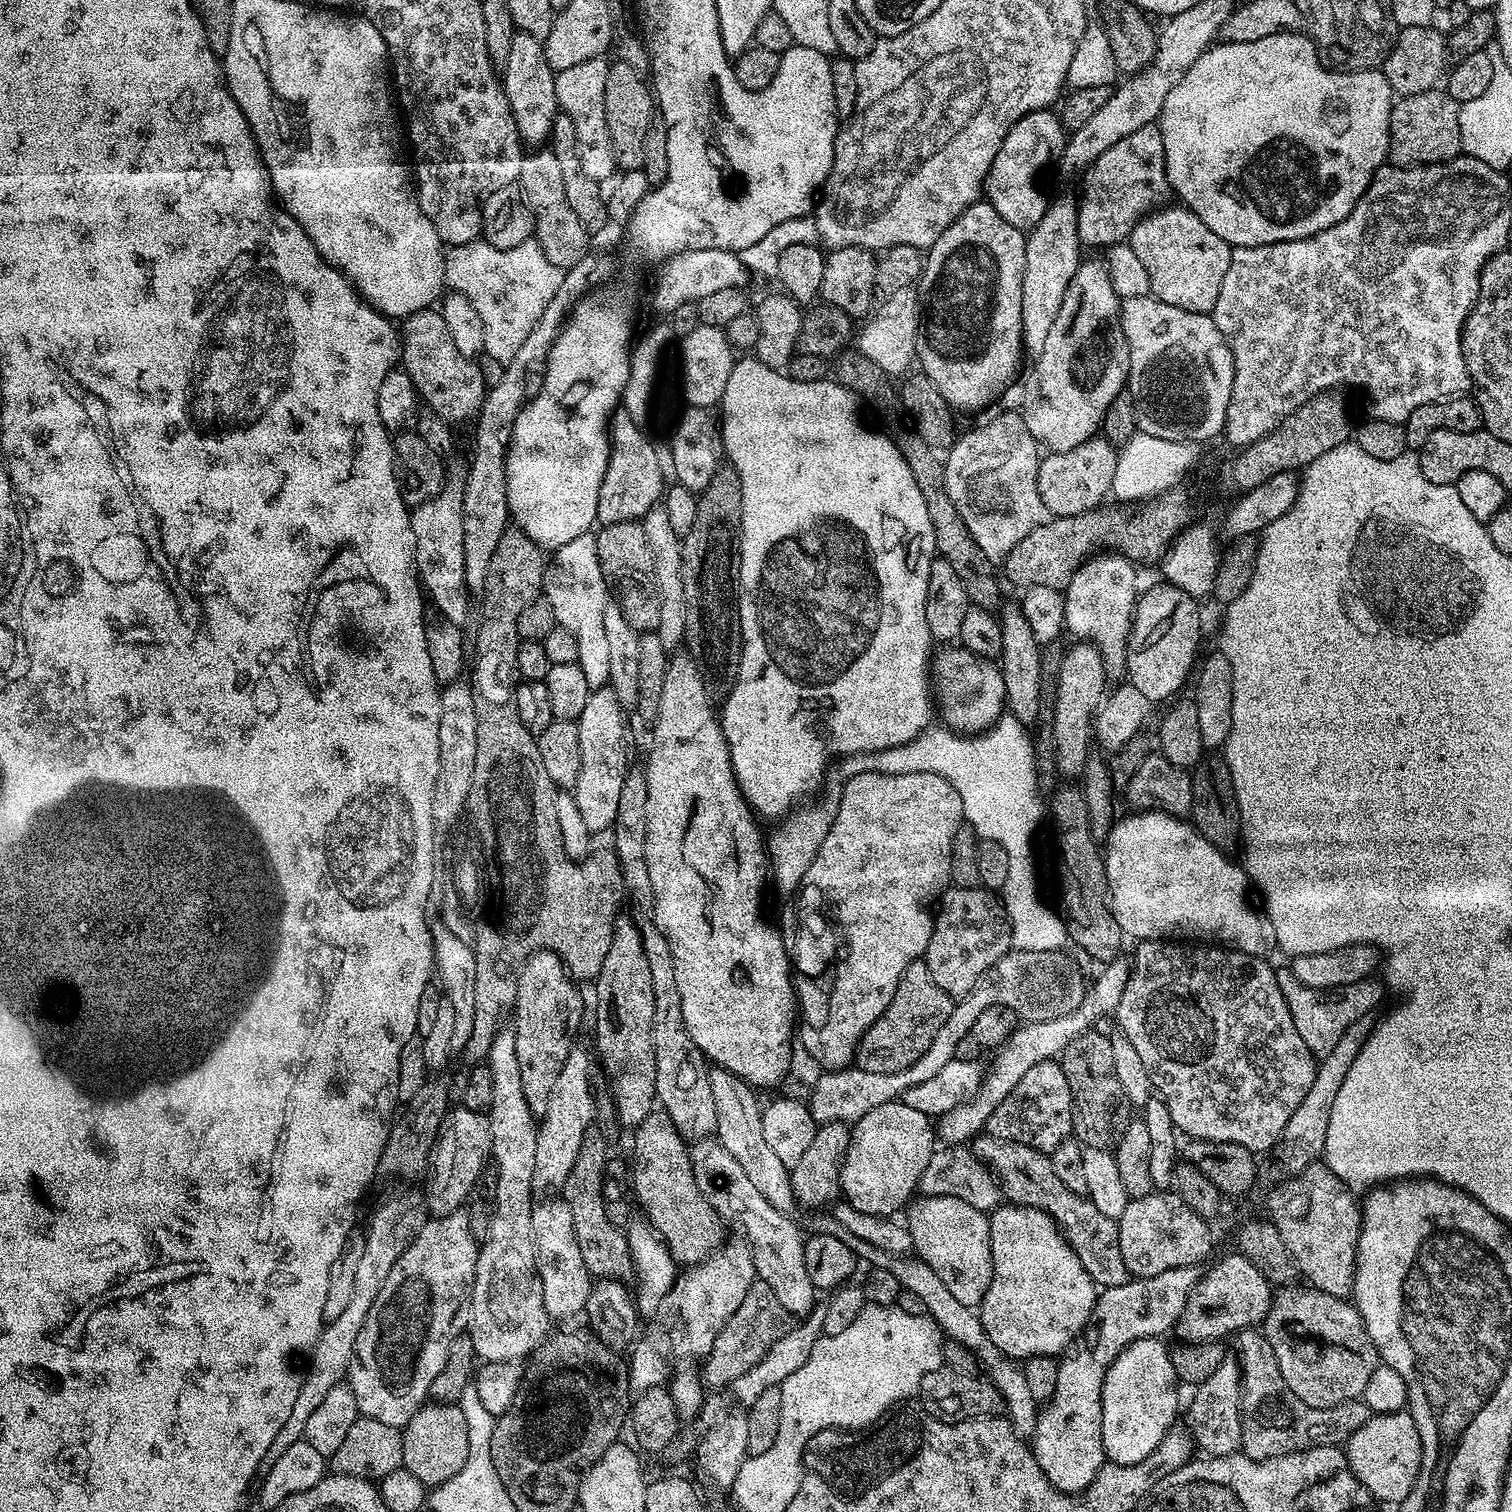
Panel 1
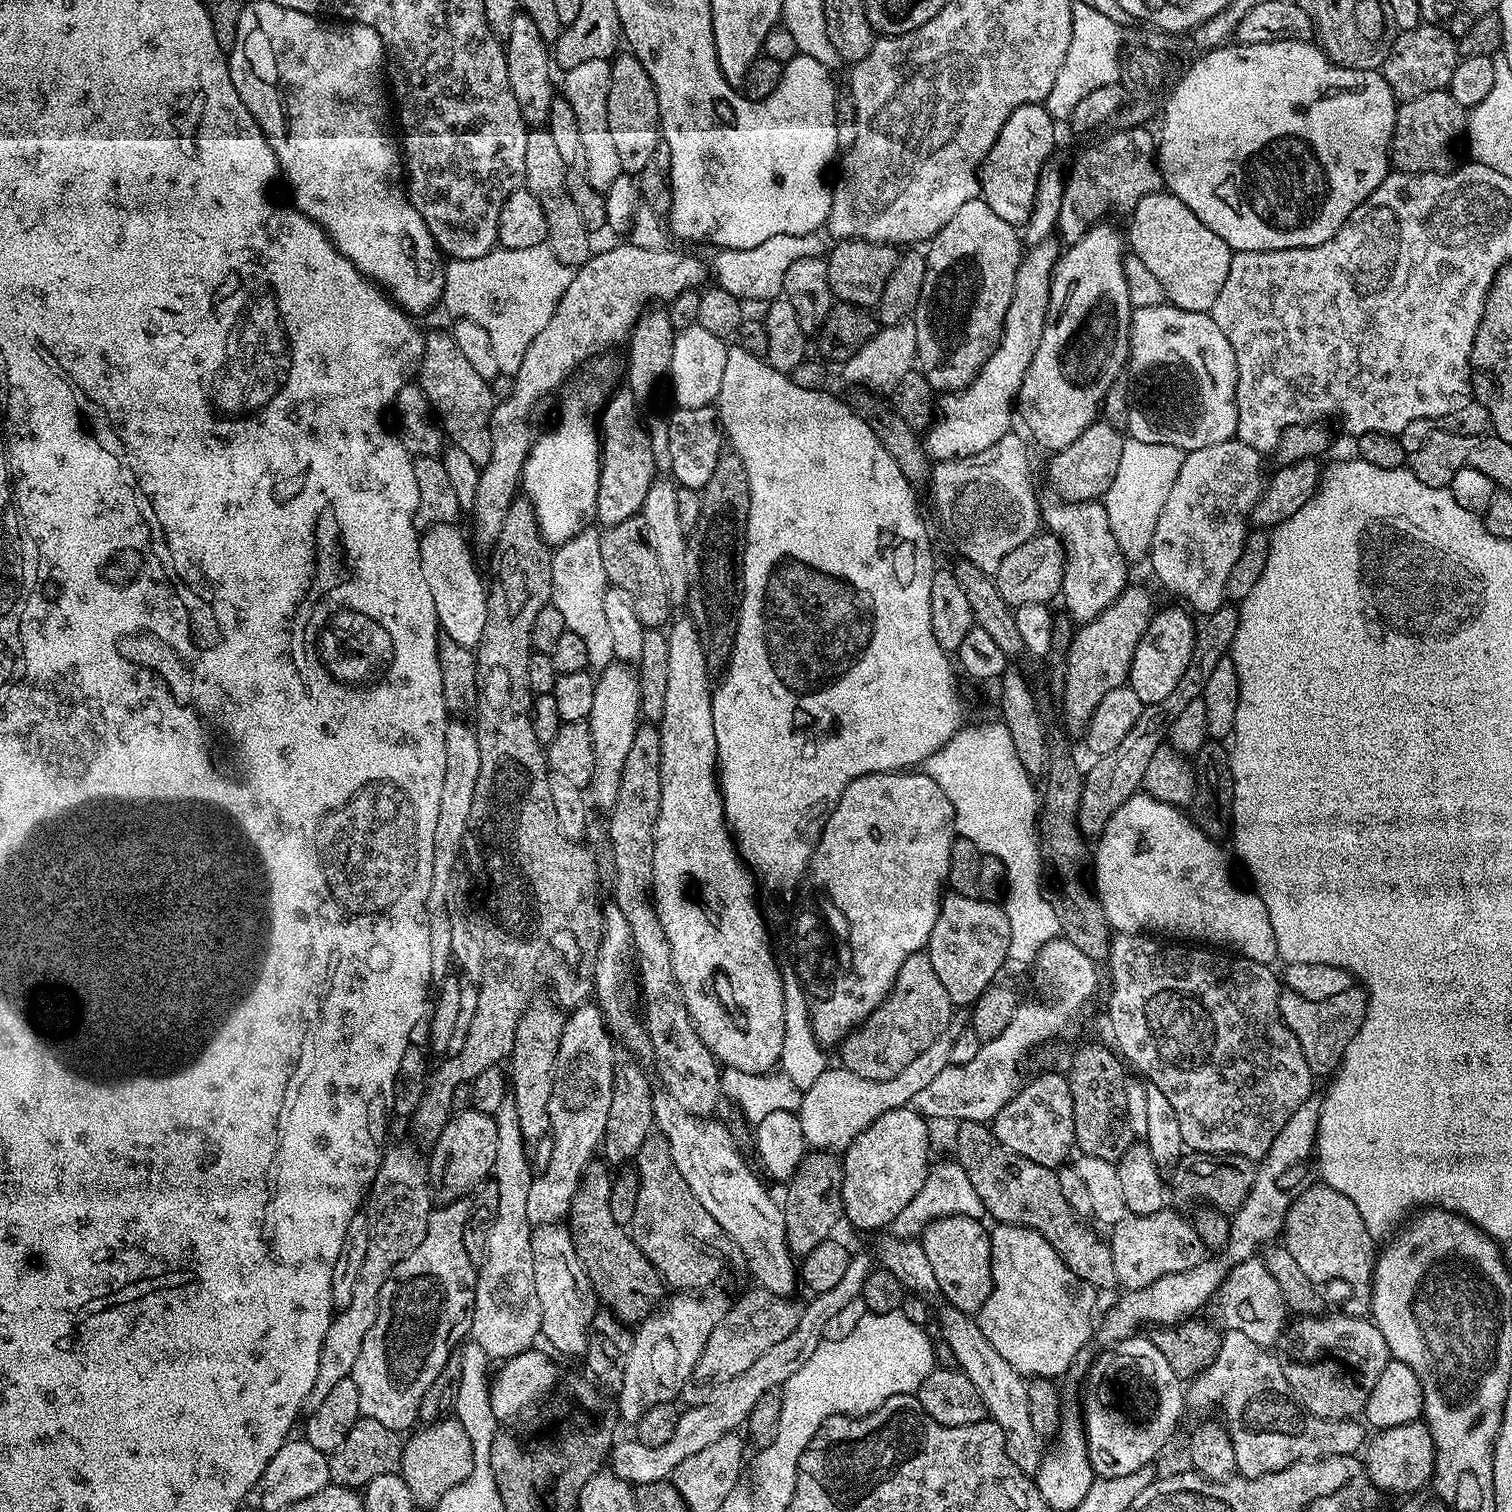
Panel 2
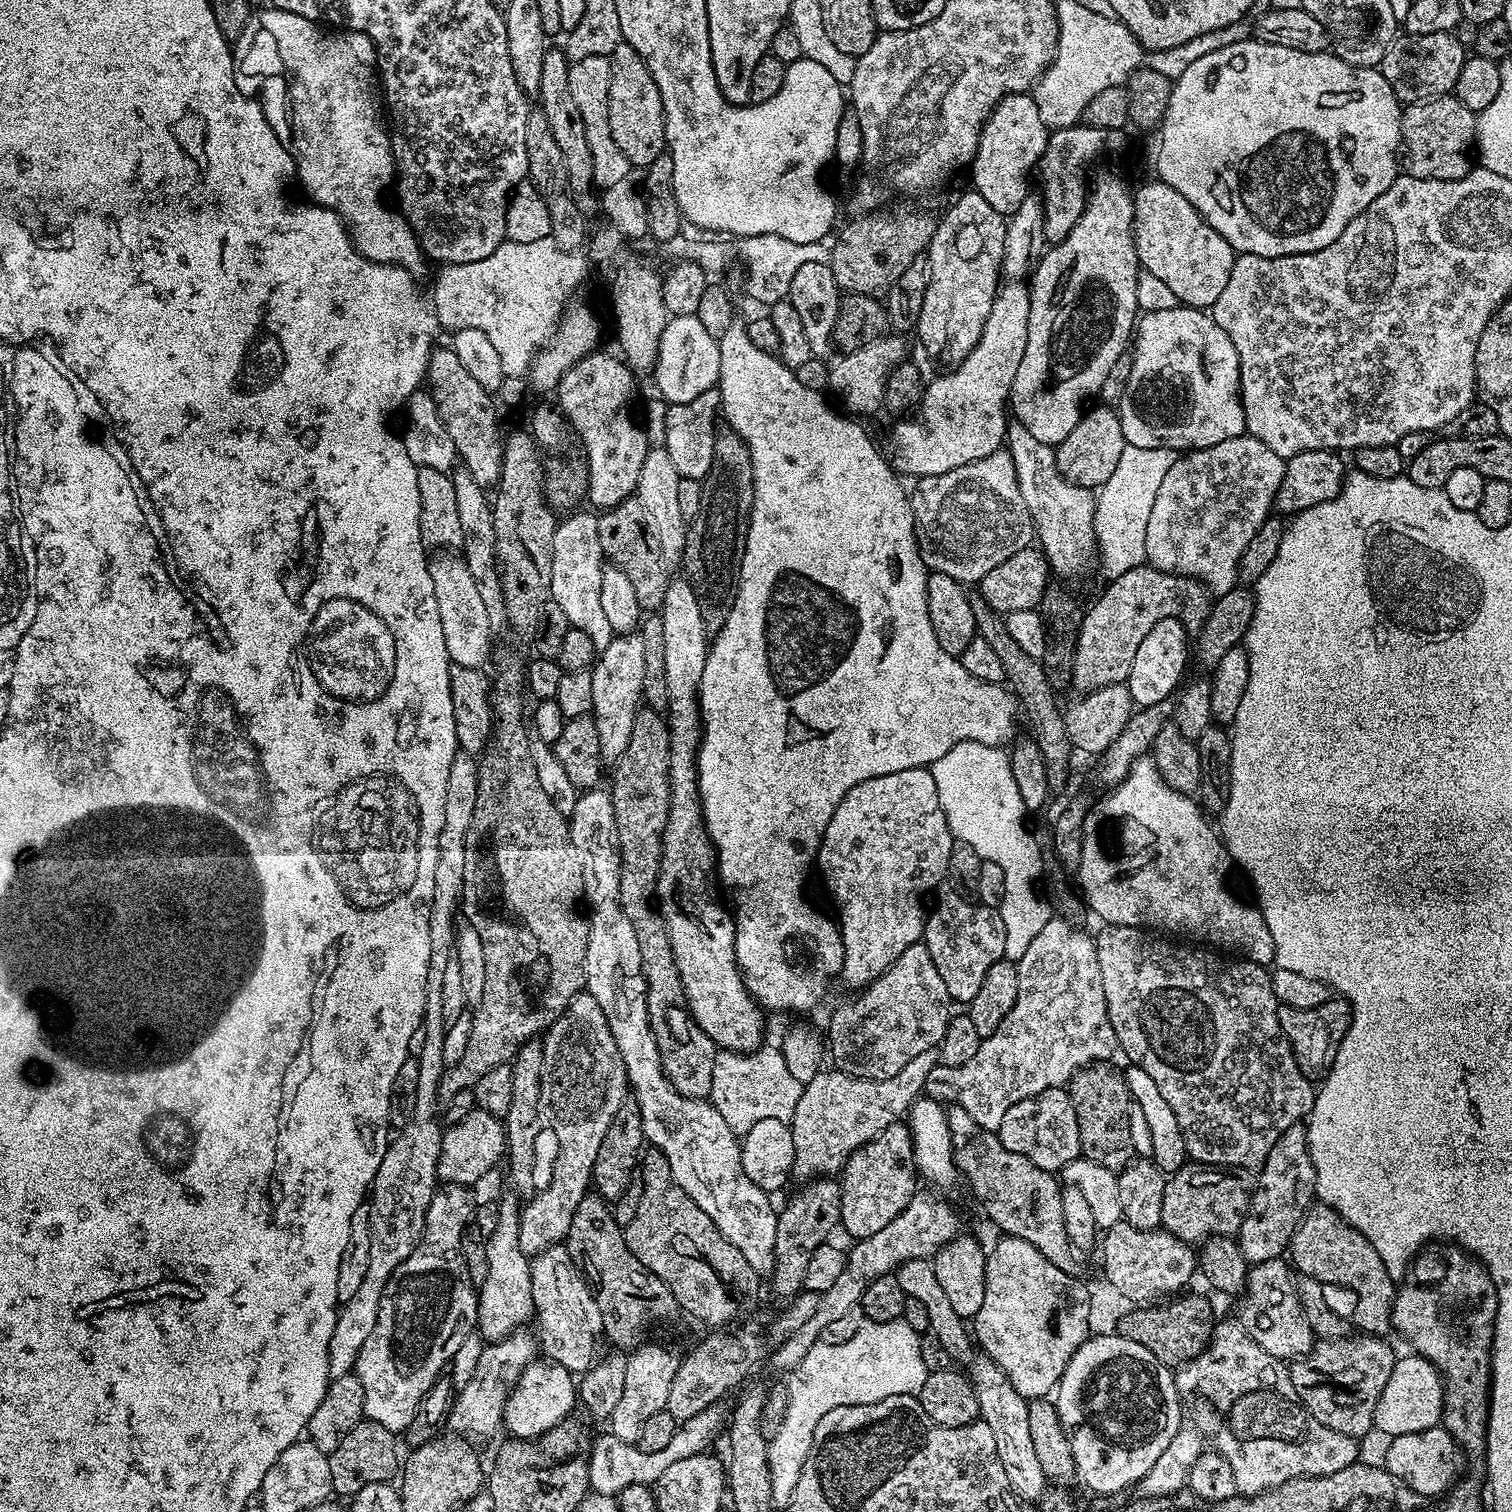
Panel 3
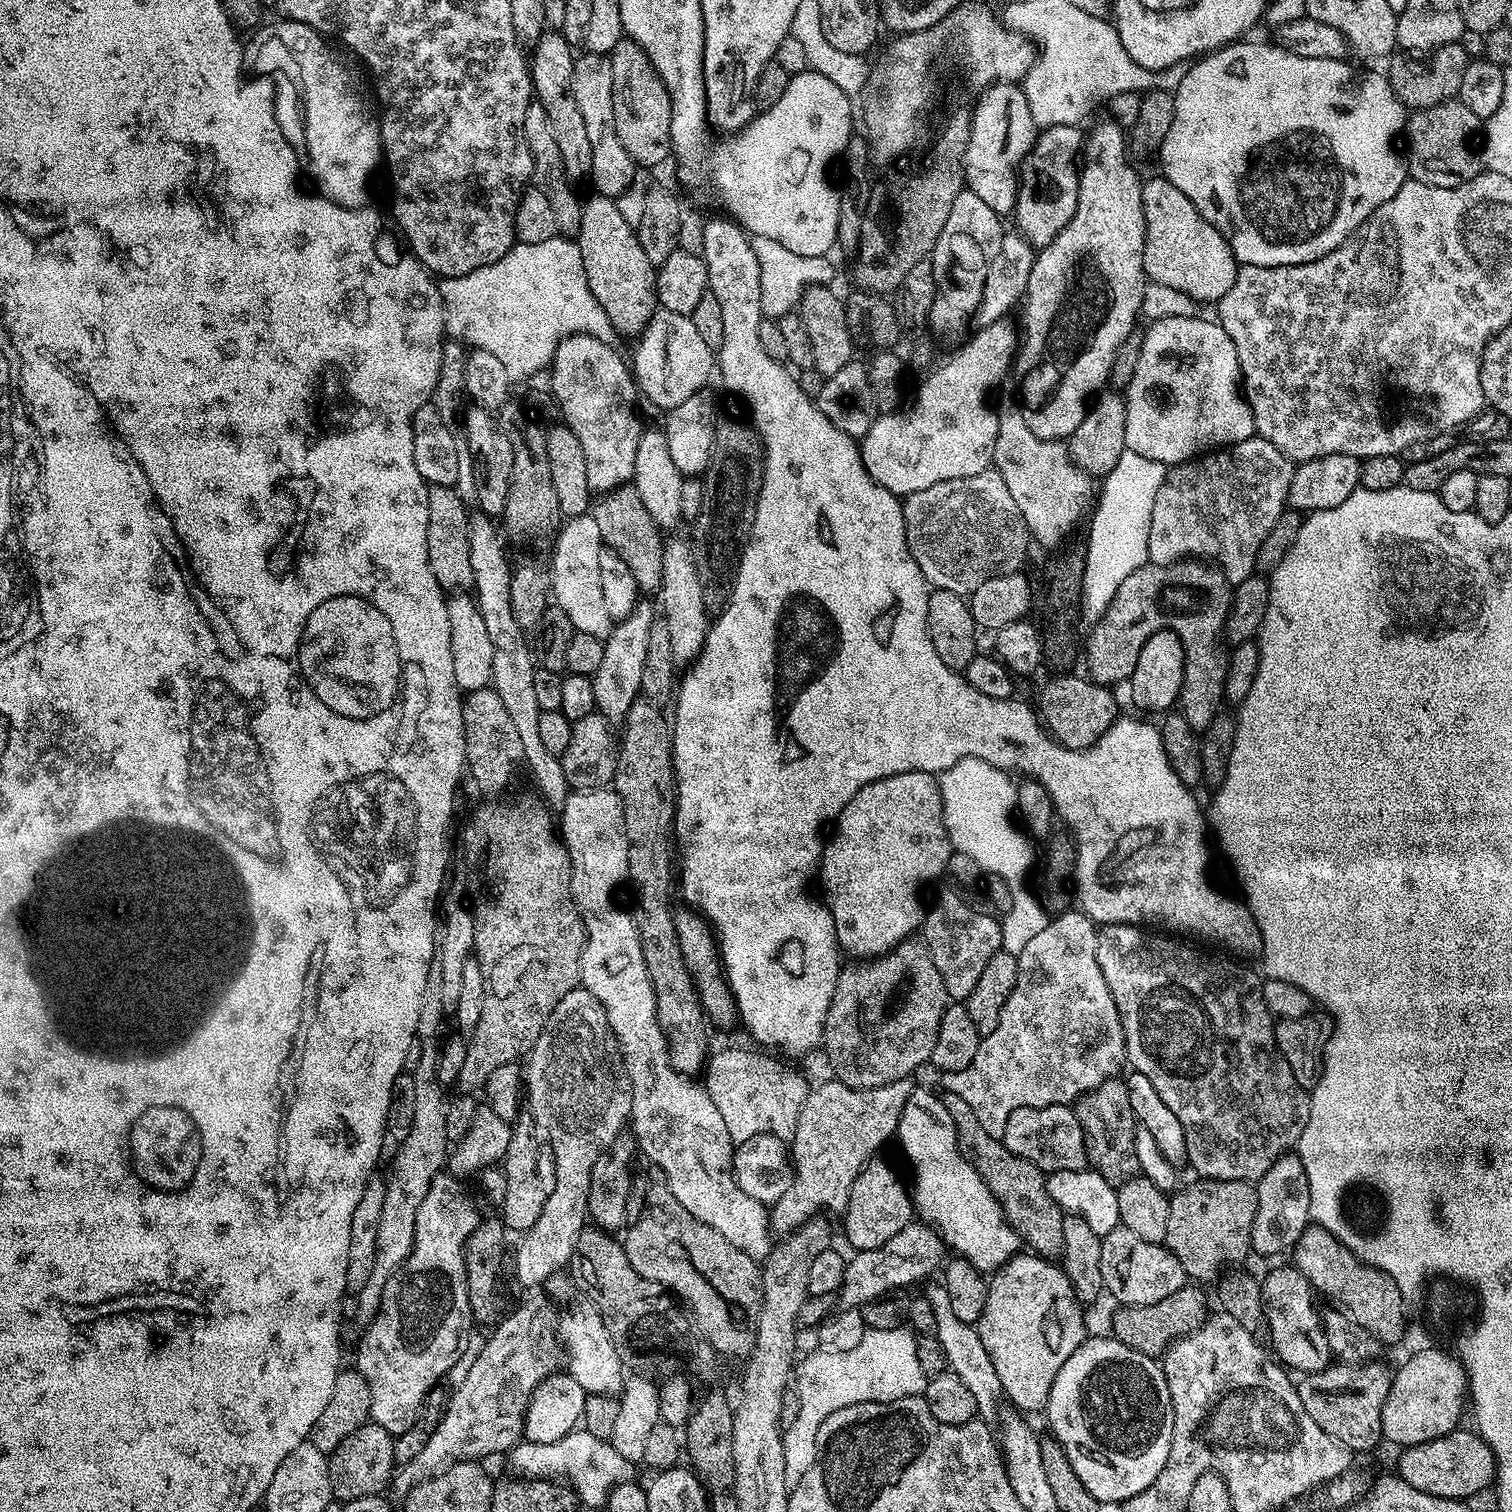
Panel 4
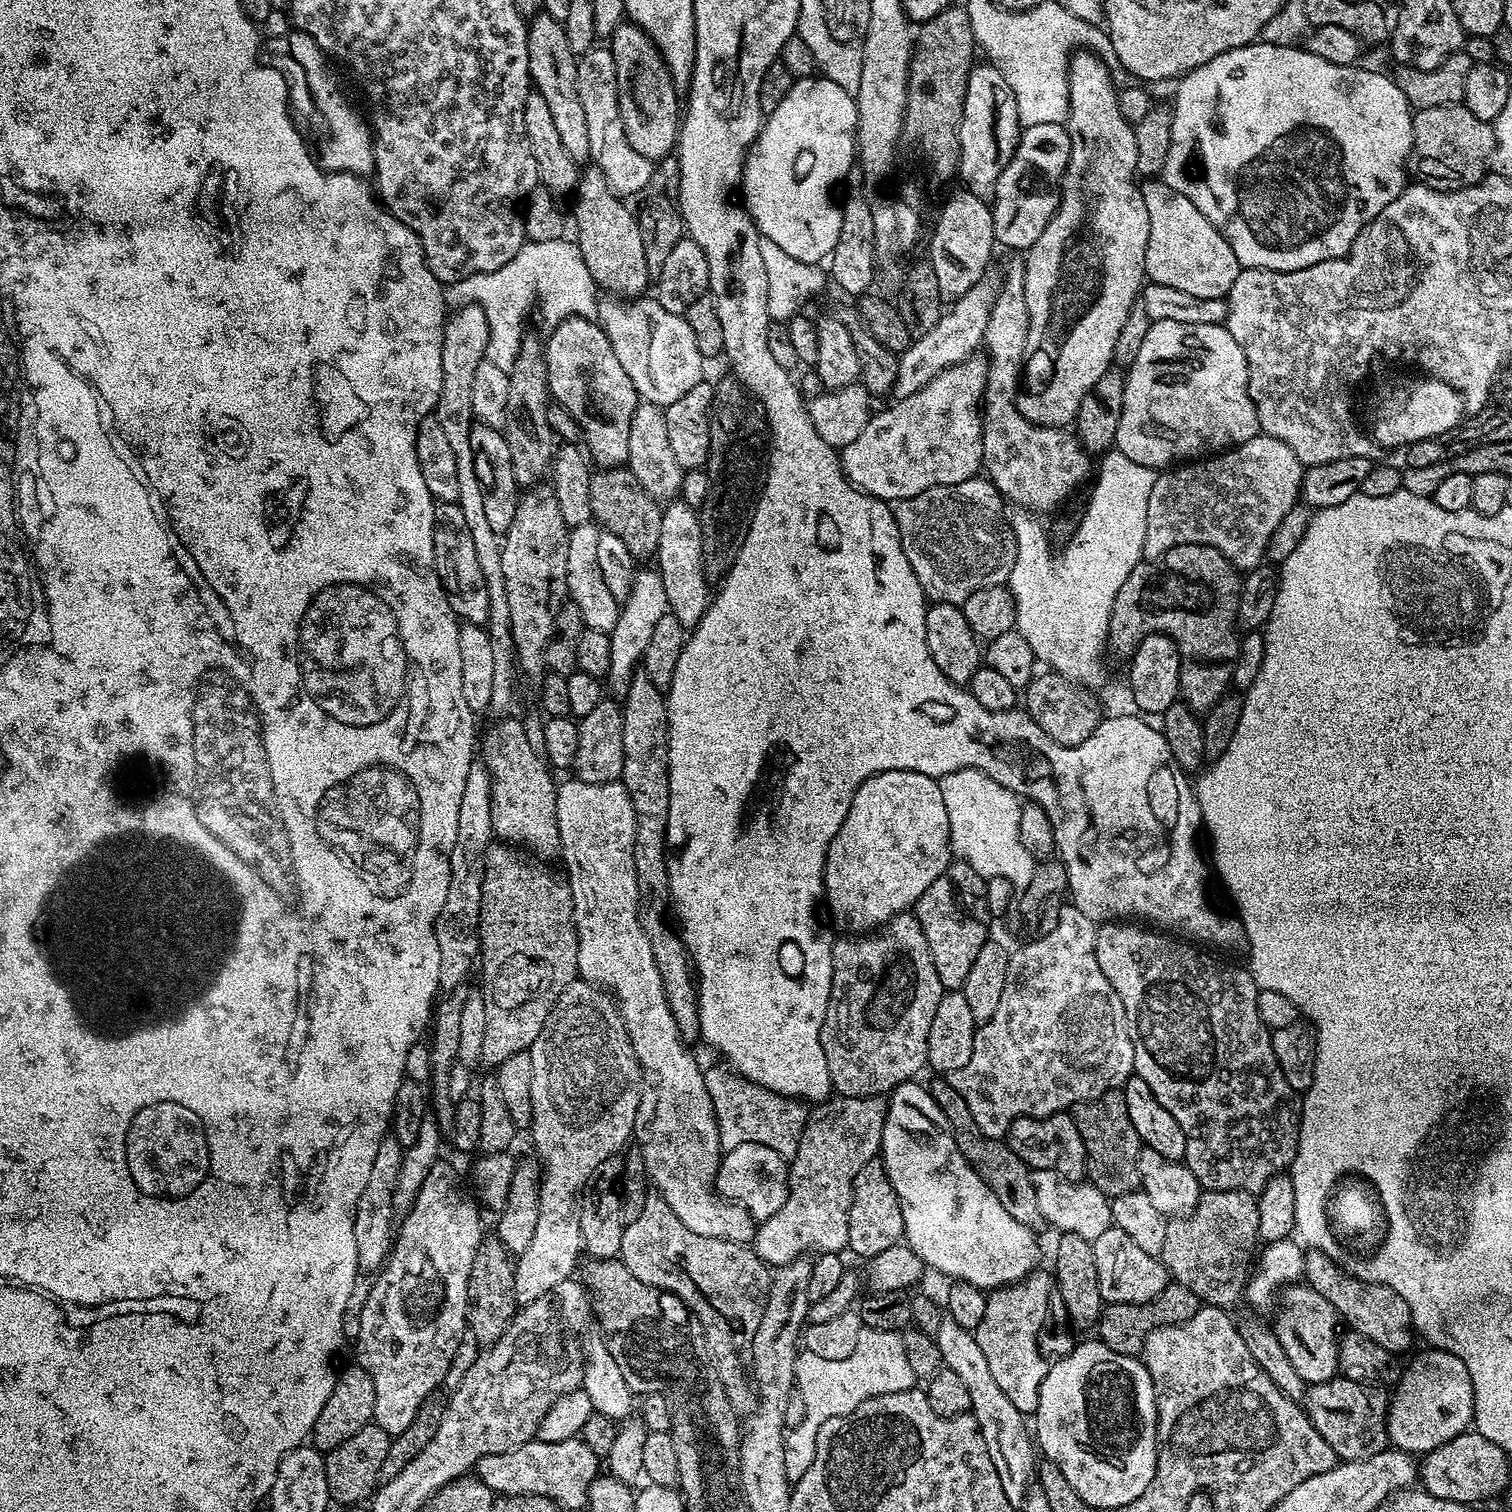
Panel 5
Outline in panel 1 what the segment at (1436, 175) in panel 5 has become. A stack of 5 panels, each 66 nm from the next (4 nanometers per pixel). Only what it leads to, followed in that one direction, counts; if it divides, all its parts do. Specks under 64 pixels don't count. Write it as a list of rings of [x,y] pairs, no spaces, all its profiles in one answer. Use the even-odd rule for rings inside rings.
[[[1444,90],[1399,97],[1390,114],[1388,160],[1401,168],[1411,168],[1418,164],[1441,164],[1461,155],[1459,113],[1460,105]]]

